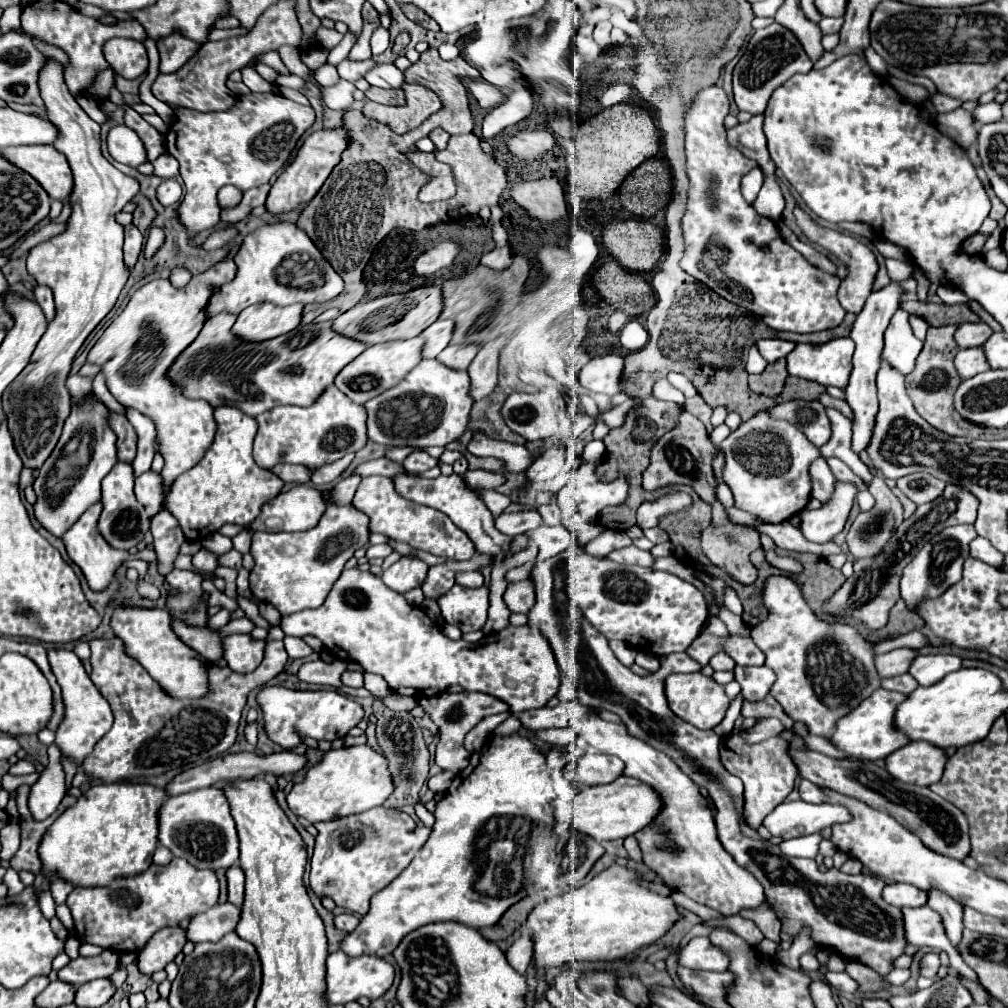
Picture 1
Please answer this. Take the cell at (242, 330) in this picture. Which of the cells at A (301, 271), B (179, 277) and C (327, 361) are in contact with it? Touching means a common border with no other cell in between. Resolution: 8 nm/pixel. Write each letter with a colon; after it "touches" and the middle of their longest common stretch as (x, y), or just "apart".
A: touches (269, 302)
B: apart
C: touches (262, 341)

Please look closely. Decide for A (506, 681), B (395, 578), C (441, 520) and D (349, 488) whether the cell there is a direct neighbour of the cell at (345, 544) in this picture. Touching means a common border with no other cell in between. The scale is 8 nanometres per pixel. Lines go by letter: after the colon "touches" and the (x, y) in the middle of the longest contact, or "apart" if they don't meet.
A: touches (322, 603)
B: apart
C: touches (365, 513)
D: touches (334, 501)

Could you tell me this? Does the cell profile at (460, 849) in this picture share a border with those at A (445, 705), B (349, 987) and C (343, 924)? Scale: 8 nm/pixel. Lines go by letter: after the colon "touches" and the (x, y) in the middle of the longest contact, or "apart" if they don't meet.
A: touches (464, 767)
B: touches (361, 954)
C: touches (356, 927)

